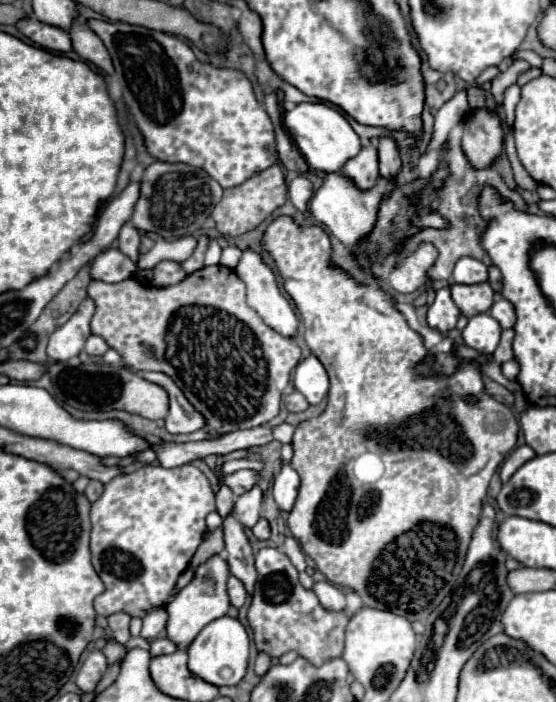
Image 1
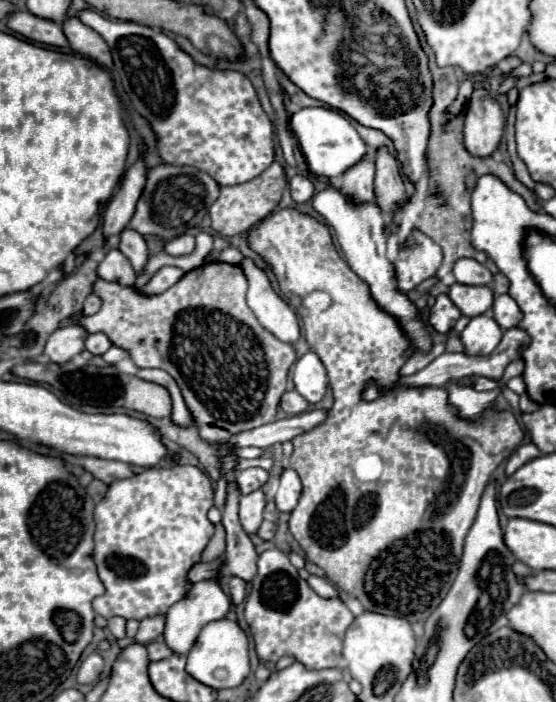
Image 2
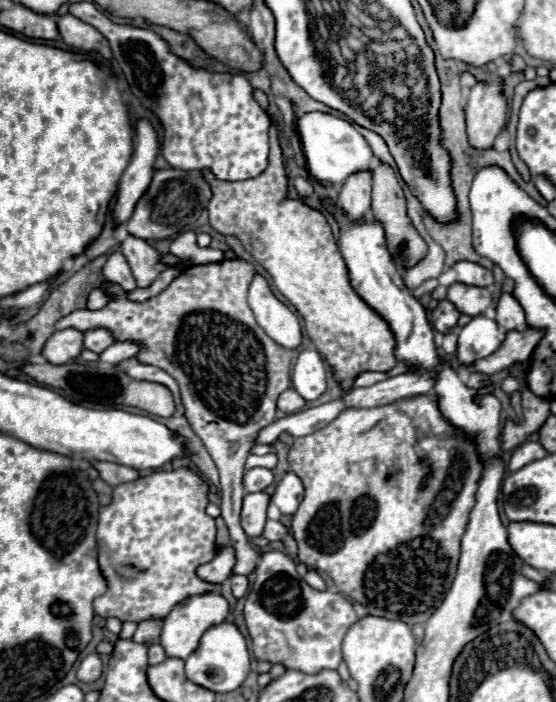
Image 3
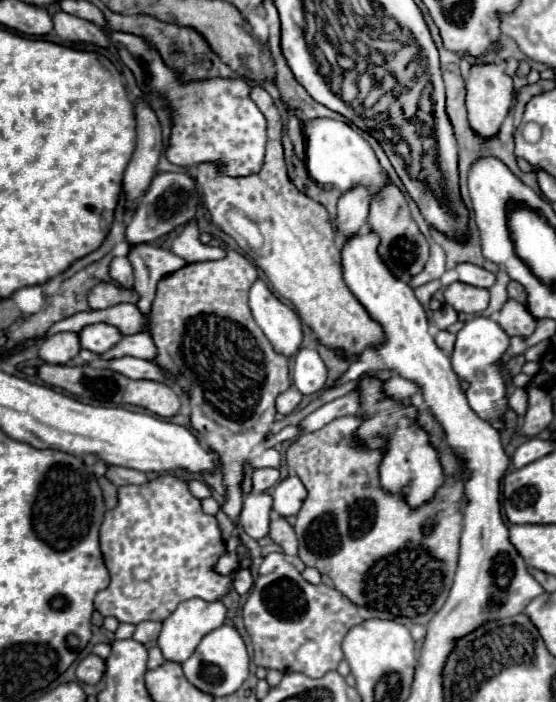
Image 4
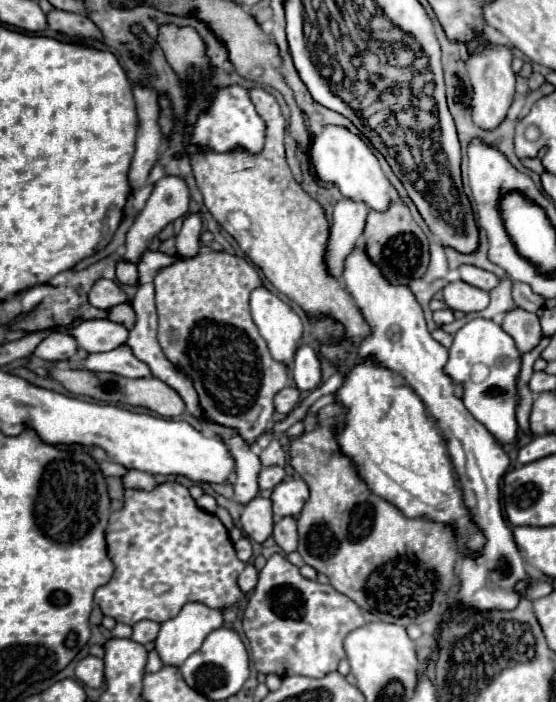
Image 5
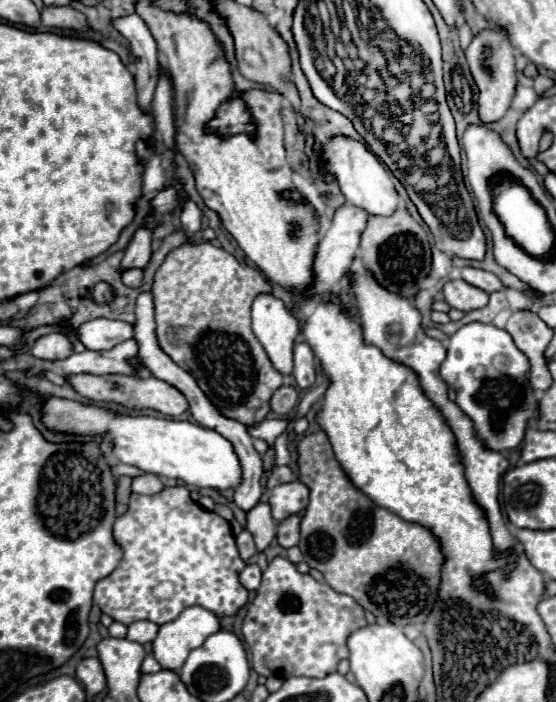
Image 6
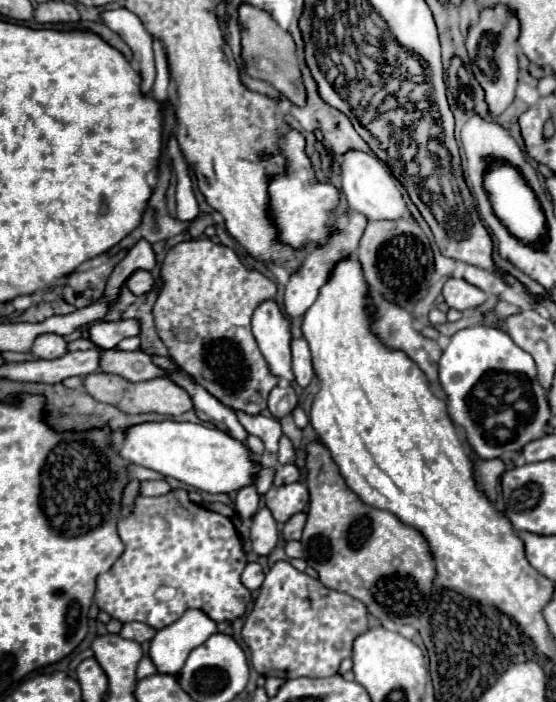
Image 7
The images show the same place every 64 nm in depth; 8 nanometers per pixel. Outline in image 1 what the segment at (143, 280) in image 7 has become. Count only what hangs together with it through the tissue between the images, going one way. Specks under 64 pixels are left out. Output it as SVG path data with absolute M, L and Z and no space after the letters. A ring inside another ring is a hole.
M108 248L90 262L90 276L102 282L120 282L136 274L136 264L116 248Z

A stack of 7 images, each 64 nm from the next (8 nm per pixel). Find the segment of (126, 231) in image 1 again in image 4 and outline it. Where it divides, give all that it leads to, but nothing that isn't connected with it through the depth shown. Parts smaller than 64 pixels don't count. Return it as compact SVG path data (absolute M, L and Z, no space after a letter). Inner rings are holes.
M136 244L130 246L126 258L130 260L134 268L134 290L140 294L140 302L136 304L144 314L150 310L150 304L154 300L154 292L158 282L180 268L186 266L186 260L172 254L170 250L156 248L152 244Z

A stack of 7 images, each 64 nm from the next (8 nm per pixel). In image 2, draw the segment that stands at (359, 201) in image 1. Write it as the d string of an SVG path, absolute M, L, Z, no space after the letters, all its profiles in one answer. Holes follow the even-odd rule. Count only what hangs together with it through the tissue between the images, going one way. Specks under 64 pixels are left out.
M328 184L326 190L314 194L312 198L312 206L314 210L324 218L324 222L334 228L336 238L342 246L342 252L346 256L348 266L370 286L370 294L372 298L392 316L398 318L400 326L404 328L404 332L410 336L412 344L416 350L424 352L430 350L430 342L428 342L428 332L424 322L420 320L420 312L416 310L416 306L406 298L406 294L402 294L396 288L396 278L394 278L394 266L390 264L390 260L386 258L386 236L384 236L384 212L380 210L380 206L372 200L372 202L364 202L364 204L354 204L352 198L348 198L346 194L342 194L342 190L336 184Z

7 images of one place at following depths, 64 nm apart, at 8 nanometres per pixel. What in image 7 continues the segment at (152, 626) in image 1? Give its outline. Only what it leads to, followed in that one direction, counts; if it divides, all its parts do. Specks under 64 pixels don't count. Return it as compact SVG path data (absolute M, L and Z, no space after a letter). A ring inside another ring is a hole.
M128 622L128 624L124 624L124 628L122 628L122 632L120 632L122 638L136 640L136 642L140 642L140 644L152 640L154 634L156 634L156 630L154 630L152 626L148 626L148 624L144 624L144 622Z

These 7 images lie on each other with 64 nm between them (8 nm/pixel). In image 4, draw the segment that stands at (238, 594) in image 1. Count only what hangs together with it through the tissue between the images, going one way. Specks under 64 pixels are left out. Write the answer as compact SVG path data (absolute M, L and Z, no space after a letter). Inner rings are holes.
M238 570L238 574L236 574L236 578L234 578L234 590L242 596L242 594L246 594L248 590L250 590L250 586L252 586L252 572L250 570Z

